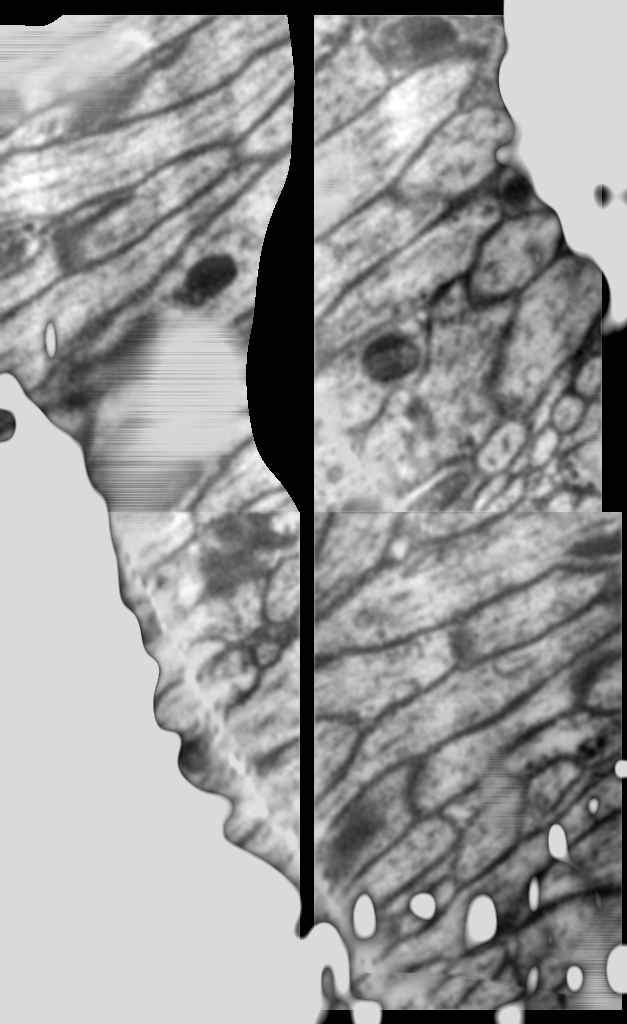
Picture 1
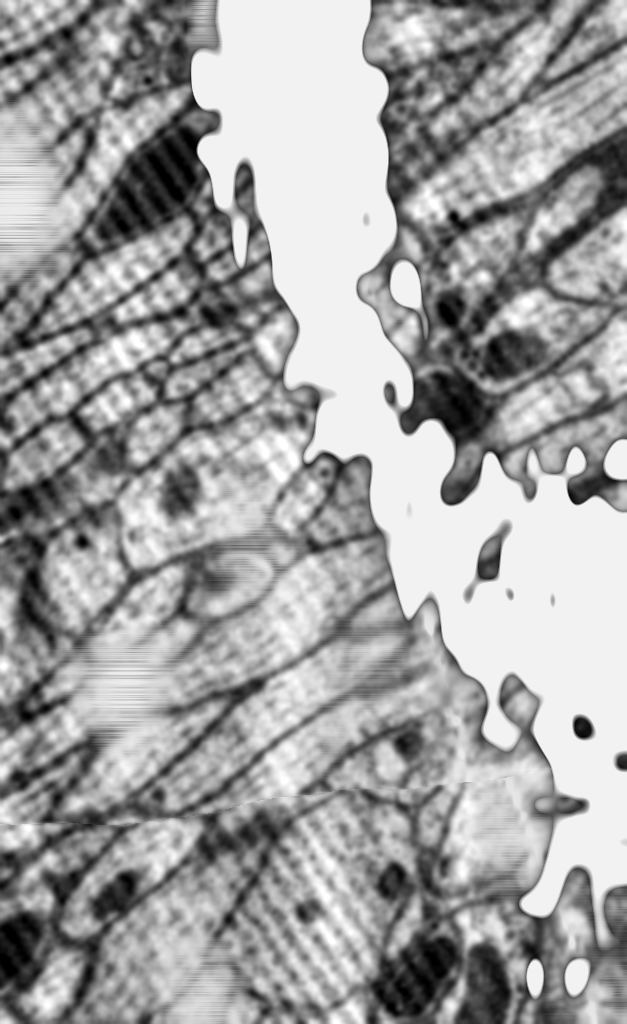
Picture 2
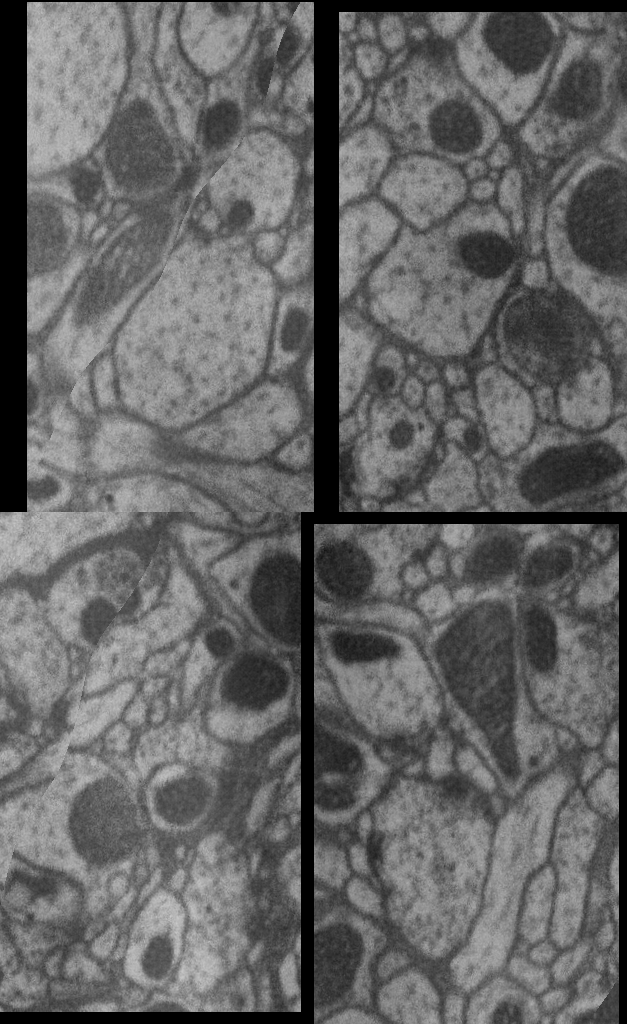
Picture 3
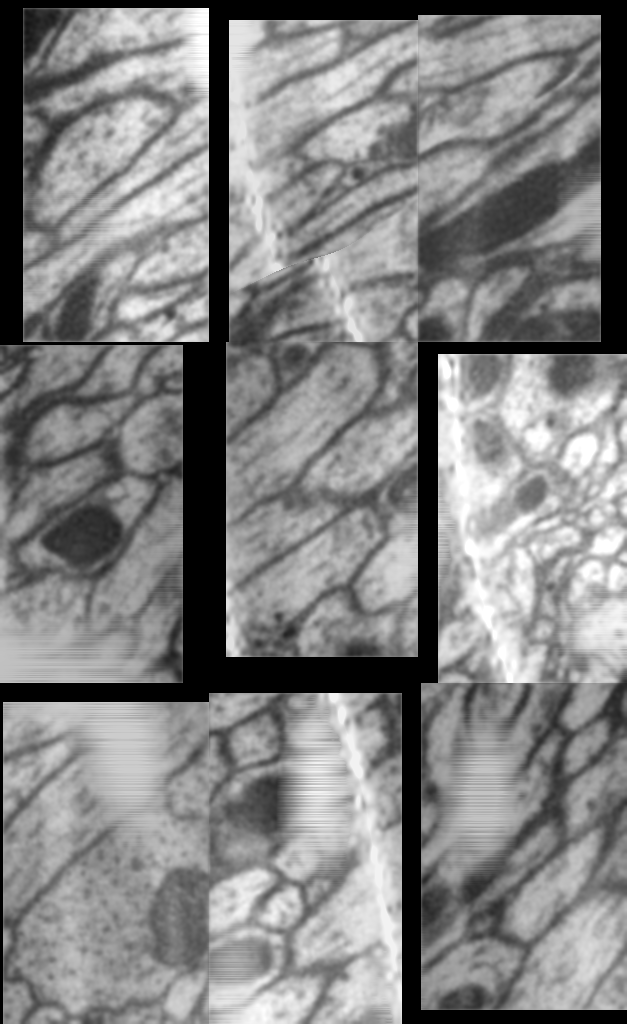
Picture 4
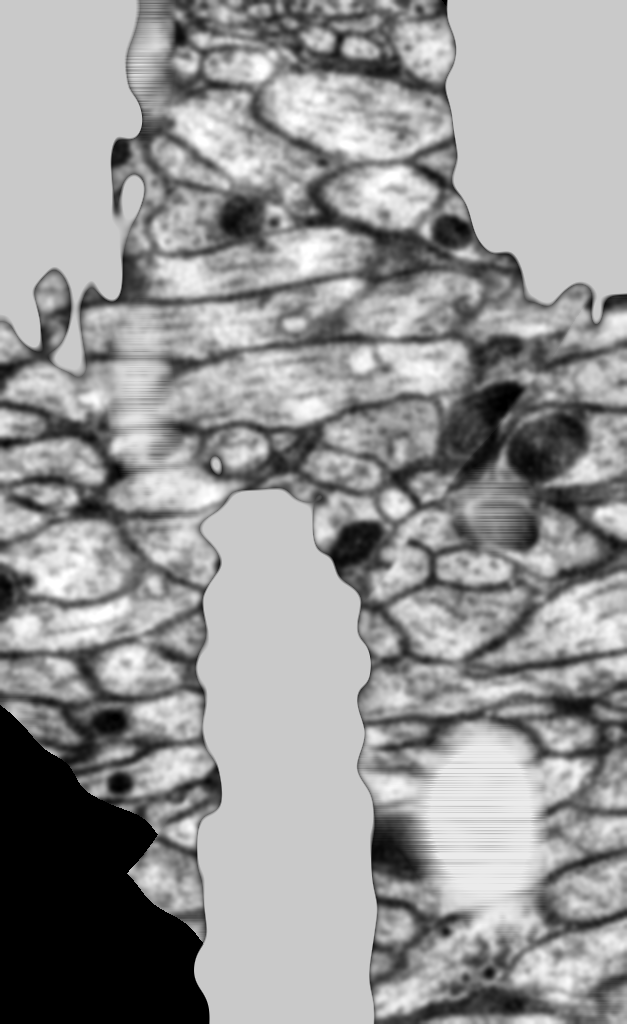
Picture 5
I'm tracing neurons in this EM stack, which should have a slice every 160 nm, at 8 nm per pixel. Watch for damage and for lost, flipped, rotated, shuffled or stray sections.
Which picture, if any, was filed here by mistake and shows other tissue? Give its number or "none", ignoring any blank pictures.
3

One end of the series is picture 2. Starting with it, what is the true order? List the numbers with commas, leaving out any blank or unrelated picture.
2, 5, 1, 4

